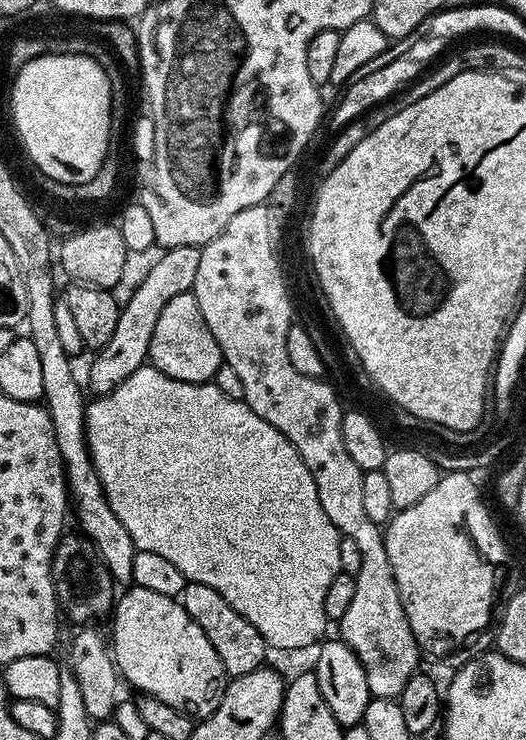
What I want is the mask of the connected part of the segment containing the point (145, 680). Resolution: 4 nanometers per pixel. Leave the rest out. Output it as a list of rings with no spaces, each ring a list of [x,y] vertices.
[[[135,586],[129,587],[124,597],[117,599],[114,611],[111,613],[112,636],[110,632],[110,647],[112,659],[116,661],[116,671],[120,673],[125,685],[133,684],[137,693],[153,696],[166,706],[183,712],[189,718],[209,716],[224,696],[226,673],[218,654],[214,654],[214,646],[202,634],[202,630],[186,614],[184,605],[179,599],[166,594],[154,594],[154,590],[146,590]]]

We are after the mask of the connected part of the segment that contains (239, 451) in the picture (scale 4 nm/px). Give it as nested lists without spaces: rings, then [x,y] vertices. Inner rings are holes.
[[[151,366],[134,370],[112,392],[95,397],[87,405],[84,413],[84,428],[88,431],[88,449],[106,498],[110,502],[110,510],[118,514],[118,522],[126,526],[126,534],[130,534],[136,549],[150,550],[150,554],[166,558],[166,562],[171,562],[178,566],[178,570],[182,570],[185,581],[210,586],[210,590],[218,590],[218,594],[222,594],[222,598],[226,598],[226,602],[230,602],[230,606],[234,606],[234,610],[238,610],[238,614],[242,614],[242,618],[246,618],[246,622],[250,622],[250,626],[254,626],[258,634],[262,634],[264,643],[269,649],[308,647],[311,649],[325,635],[324,624],[327,625],[329,619],[324,612],[324,599],[326,590],[330,590],[330,582],[334,582],[334,578],[341,571],[338,558],[341,535],[334,522],[326,518],[322,502],[318,502],[318,486],[314,486],[314,478],[310,470],[306,470],[306,462],[302,462],[298,450],[277,428],[270,426],[270,422],[258,418],[258,414],[254,414],[254,410],[250,410],[250,406],[243,400],[235,400],[222,394],[222,390],[218,390],[215,382],[207,384],[182,382],[162,374]]]

